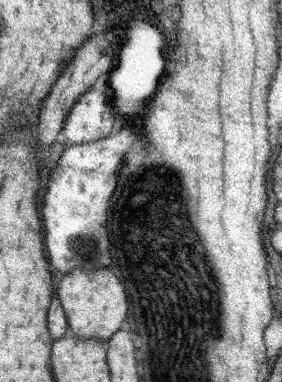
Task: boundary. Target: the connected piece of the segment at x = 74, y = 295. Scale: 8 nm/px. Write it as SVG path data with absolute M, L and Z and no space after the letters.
M106 267L74 268L58 283L56 295L48 311L48 329L54 339L70 334L82 339L108 341L122 327L128 317L128 295L122 281Z

